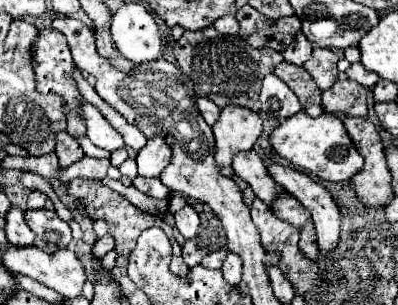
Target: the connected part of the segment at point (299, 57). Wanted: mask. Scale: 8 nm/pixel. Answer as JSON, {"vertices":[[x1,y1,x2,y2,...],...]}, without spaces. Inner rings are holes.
{"vertices":[[297,33,297,39,283,51,283,57,287,63,293,63,293,65,303,65,305,61,311,59,311,43,309,39,305,39,303,33]]}

